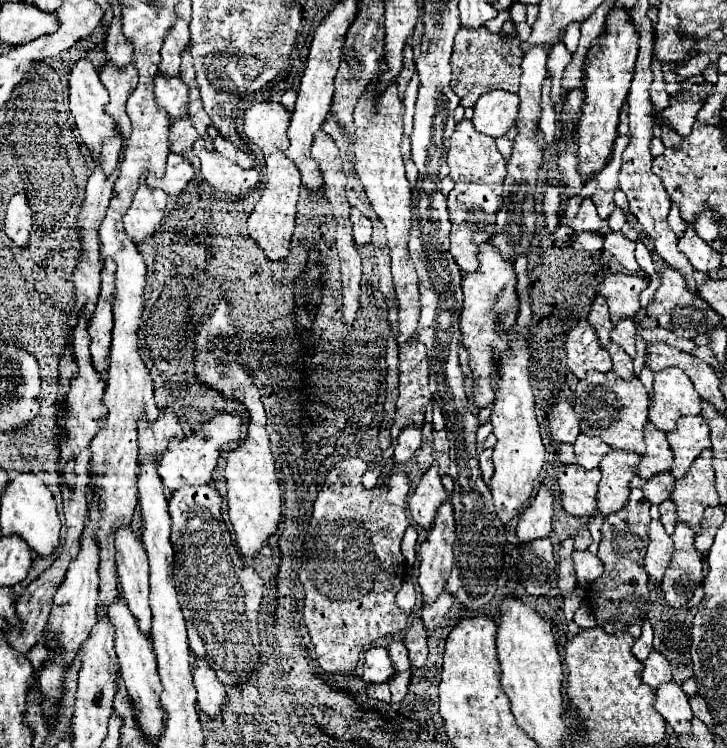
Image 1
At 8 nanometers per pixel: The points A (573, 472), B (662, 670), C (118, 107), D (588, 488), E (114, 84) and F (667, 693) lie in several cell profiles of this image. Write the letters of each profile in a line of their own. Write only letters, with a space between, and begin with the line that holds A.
A D
B
C E
F

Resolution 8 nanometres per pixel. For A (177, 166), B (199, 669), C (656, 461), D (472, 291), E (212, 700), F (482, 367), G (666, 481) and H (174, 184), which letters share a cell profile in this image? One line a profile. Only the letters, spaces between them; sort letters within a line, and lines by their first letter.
A H
B E
C
D F
G

